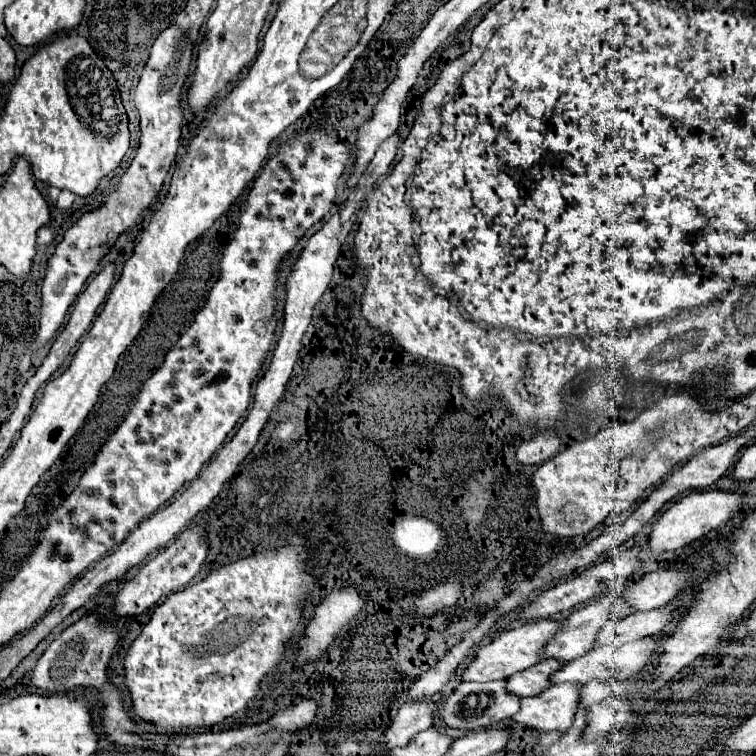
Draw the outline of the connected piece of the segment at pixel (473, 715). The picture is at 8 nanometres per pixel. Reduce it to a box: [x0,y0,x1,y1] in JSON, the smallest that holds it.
[440,680,520,730]

